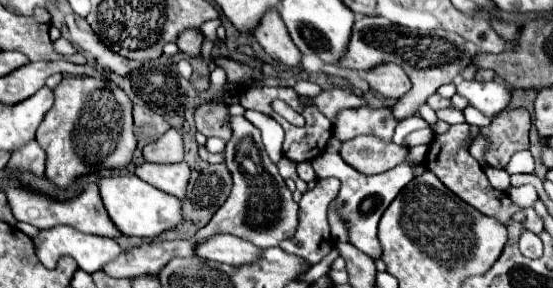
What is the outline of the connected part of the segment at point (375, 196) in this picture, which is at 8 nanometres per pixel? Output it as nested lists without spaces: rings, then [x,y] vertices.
[[[321,153],[317,159],[311,161],[315,173],[319,179],[323,177],[337,177],[341,181],[341,191],[339,191],[339,211],[345,227],[349,229],[349,243],[353,243],[357,249],[363,253],[371,255],[373,259],[381,257],[381,245],[377,241],[377,223],[383,215],[383,211],[389,207],[389,203],[397,197],[397,193],[413,179],[413,171],[409,163],[401,163],[393,167],[387,173],[379,175],[365,175],[347,165],[341,155],[337,153]]]

